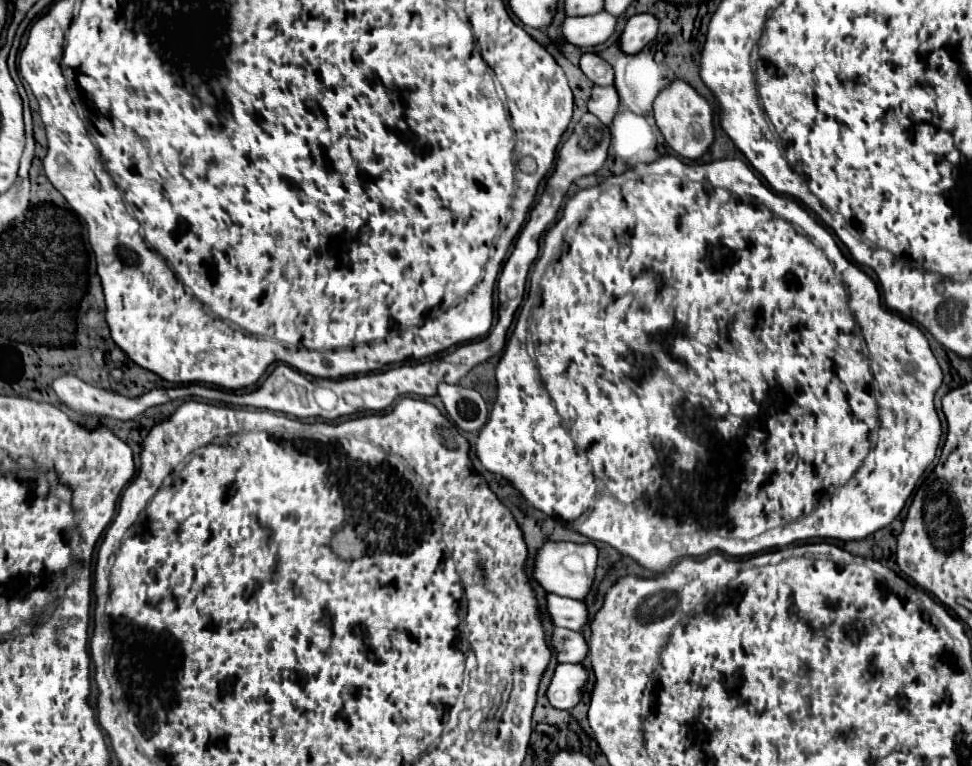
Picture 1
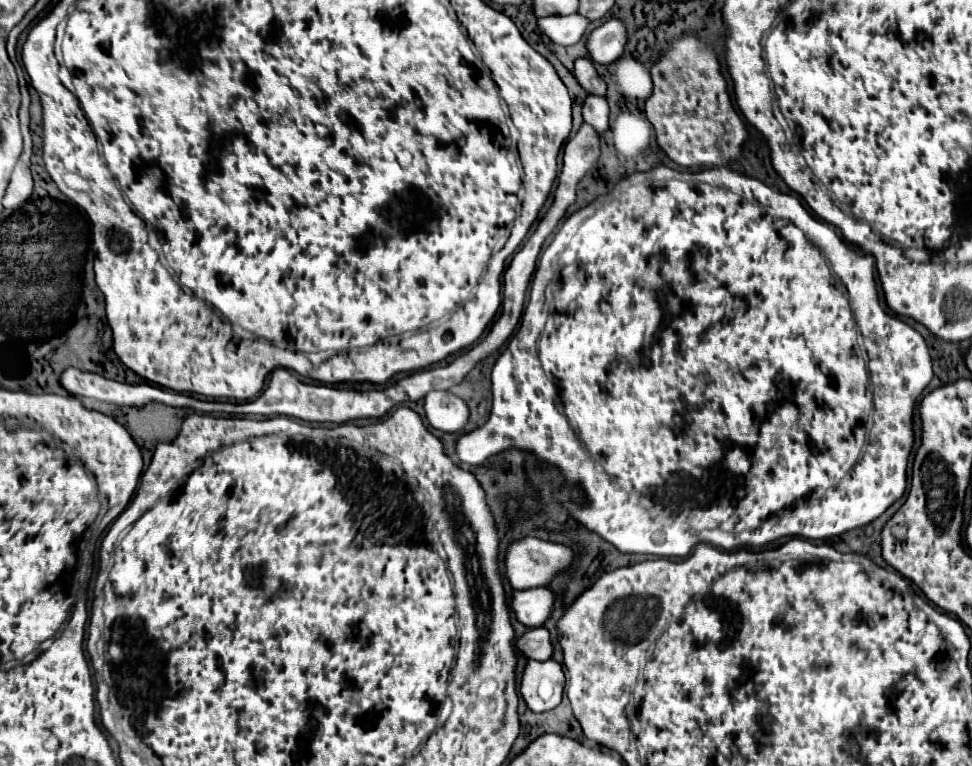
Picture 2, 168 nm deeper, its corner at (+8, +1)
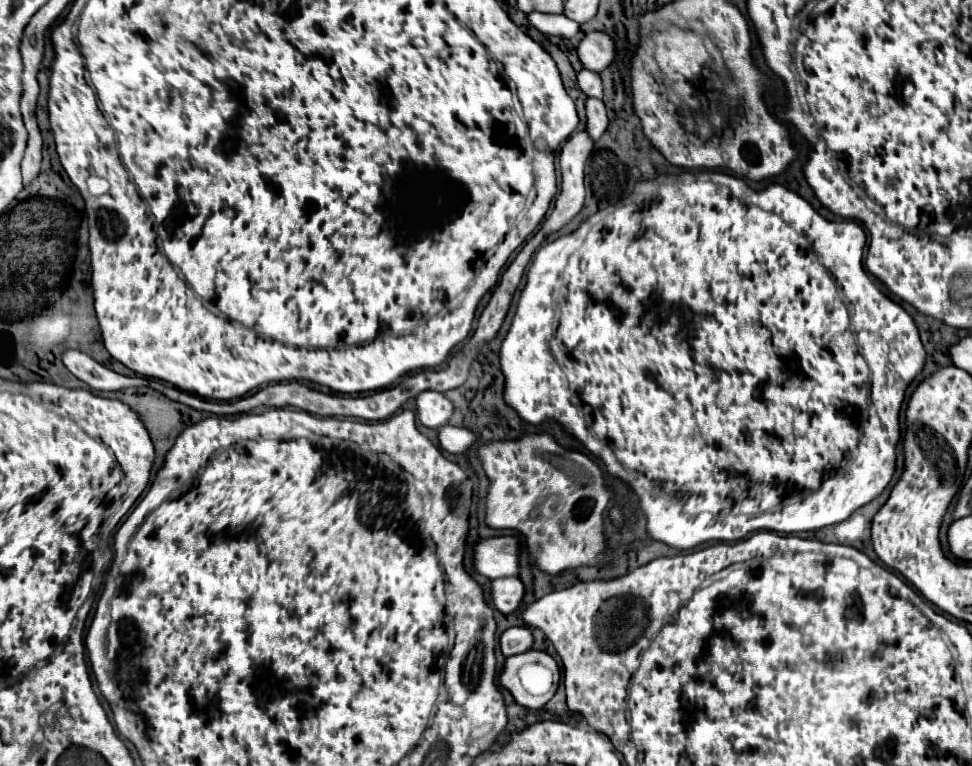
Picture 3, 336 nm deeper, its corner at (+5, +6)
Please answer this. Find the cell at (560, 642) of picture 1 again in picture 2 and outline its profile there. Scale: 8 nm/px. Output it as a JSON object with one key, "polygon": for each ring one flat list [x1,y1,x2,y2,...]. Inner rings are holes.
{"polygon":[[544,627,530,629,526,635,516,639,516,647,530,659,536,661,548,661,554,653,554,643,550,637,550,631]]}

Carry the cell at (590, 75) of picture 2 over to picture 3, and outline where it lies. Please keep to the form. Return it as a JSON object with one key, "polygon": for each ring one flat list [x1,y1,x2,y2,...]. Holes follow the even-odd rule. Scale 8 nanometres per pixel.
{"polygon":[[581,70,577,74,577,86,581,88,581,92,589,98,603,98,603,82,599,78,599,74,589,72,589,70]]}

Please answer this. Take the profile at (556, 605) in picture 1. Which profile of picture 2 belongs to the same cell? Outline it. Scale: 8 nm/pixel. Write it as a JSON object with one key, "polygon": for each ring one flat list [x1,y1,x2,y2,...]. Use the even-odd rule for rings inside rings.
{"polygon":[[524,589,524,591,514,591,510,607,516,613,516,619,528,627,542,627,556,605,556,595,546,589]]}

